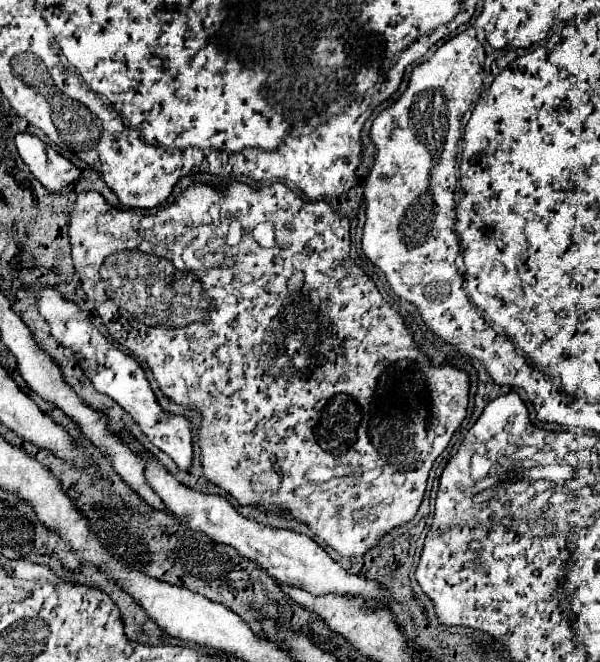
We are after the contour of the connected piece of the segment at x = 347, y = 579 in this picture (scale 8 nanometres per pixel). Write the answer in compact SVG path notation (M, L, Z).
M121 431L121 435L123 435L125 443L131 443L133 449L141 451L149 459L147 481L155 487L157 495L165 501L167 509L177 519L181 519L181 523L187 529L207 533L213 541L225 543L225 545L237 549L241 557L247 557L247 559L255 561L257 565L261 565L273 579L279 579L281 583L287 583L287 585L293 585L293 587L301 587L301 589L309 591L311 595L325 595L325 593L337 593L337 595L341 593L341 595L345 595L347 593L347 595L361 595L365 599L375 599L375 601L379 601L383 605L389 603L389 595L387 595L387 591L383 587L379 587L375 581L369 581L369 579L363 579L363 577L347 573L339 563L335 563L307 535L285 531L285 529L265 527L265 525L261 525L257 521L241 517L225 497L207 495L207 493L199 493L199 491L193 491L193 489L185 487L149 451L145 451L143 445L135 437L131 437L131 433Z

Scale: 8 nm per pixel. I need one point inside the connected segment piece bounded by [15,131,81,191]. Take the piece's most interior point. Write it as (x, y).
(55, 172)

